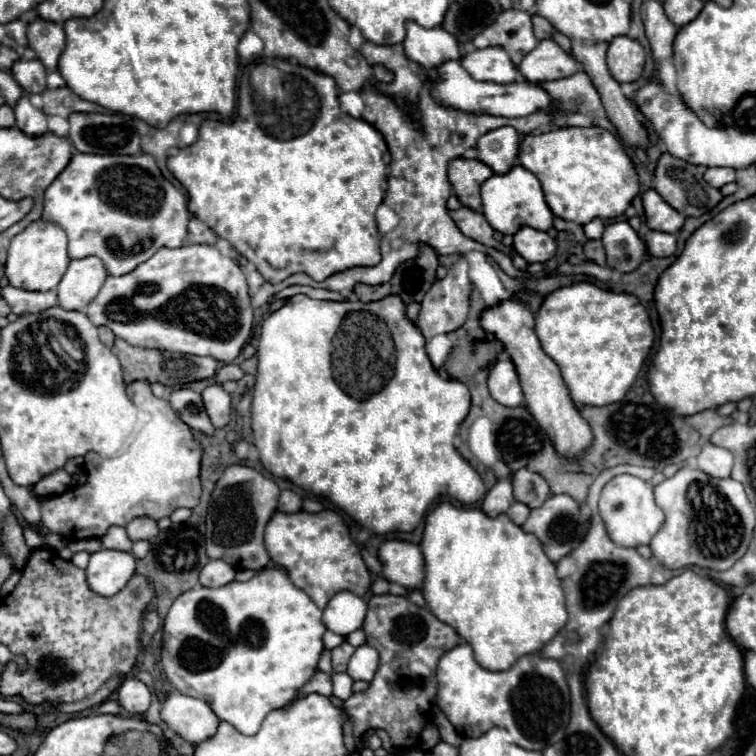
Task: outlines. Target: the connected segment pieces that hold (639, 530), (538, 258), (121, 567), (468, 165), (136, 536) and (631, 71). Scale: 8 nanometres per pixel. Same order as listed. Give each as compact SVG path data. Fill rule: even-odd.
M616 475L614 479L610 479L602 489L598 509L600 517L606 523L606 531L612 537L612 541L616 541L616 545L628 545L628 547L648 545L664 523L664 513L654 503L652 485L632 475Z
M522 227L518 233L514 233L514 249L528 263L544 263L554 255L556 243L544 231L538 231L532 227Z
M100 549L90 555L90 563L86 569L88 583L100 595L116 595L130 577L136 573L136 559L132 553Z
M452 159L448 163L448 179L462 205L480 209L480 185L494 175L494 171L478 159Z
M136 517L136 519L132 519L128 523L126 533L128 533L128 537L132 541L142 541L142 539L152 541L152 539L158 537L160 529L158 529L158 523L154 519L150 519L150 517Z
M616 37L608 47L608 69L618 83L638 81L644 71L644 47L630 37Z

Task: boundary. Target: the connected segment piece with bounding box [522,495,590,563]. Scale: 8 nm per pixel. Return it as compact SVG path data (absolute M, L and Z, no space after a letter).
M550 495L542 507L530 511L528 521L522 525L524 531L534 533L540 539L540 543L552 563L556 563L560 557L568 555L570 551L574 551L574 547L578 547L578 543L584 539L588 527L590 527L590 521L582 519L580 505L570 495Z

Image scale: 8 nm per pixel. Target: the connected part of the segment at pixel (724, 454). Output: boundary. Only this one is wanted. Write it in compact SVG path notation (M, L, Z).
M706 443L698 455L698 469L710 477L730 477L734 457L728 449Z

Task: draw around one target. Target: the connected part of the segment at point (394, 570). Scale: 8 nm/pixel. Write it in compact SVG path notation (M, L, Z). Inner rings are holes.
M388 539L378 549L384 579L406 589L418 589L424 579L424 559L418 545L402 539Z

